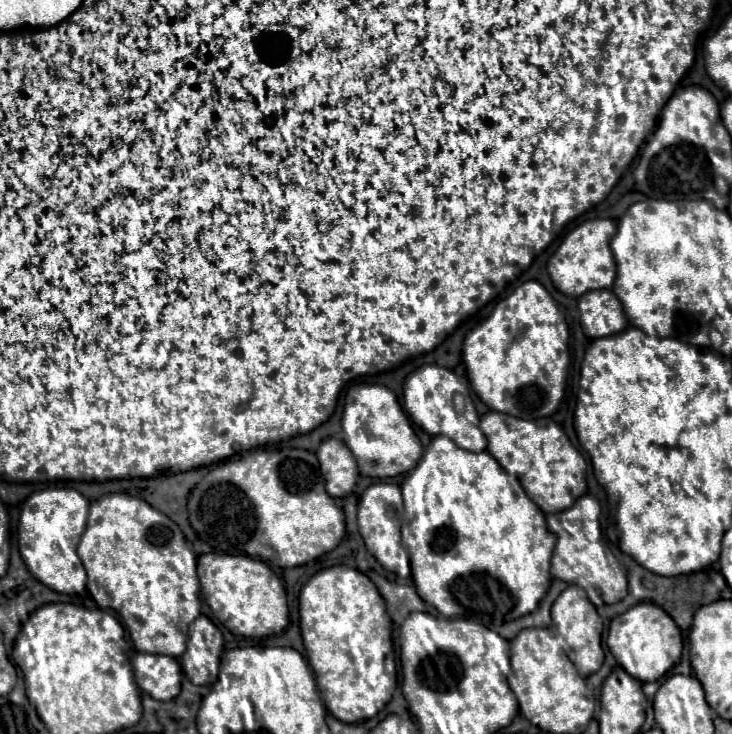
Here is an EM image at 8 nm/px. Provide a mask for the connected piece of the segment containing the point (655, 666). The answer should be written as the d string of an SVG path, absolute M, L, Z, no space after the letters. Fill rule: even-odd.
M641 602L611 620L607 646L613 652L615 660L625 668L625 672L641 682L655 682L663 678L681 658L683 638L673 618L661 606Z

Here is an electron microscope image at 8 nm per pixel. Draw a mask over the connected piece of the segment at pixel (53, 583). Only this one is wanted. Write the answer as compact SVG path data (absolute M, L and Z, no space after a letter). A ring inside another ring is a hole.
M47 488L33 492L19 518L19 552L27 570L47 588L61 594L85 592L87 574L77 556L77 544L85 532L89 500L73 488Z

